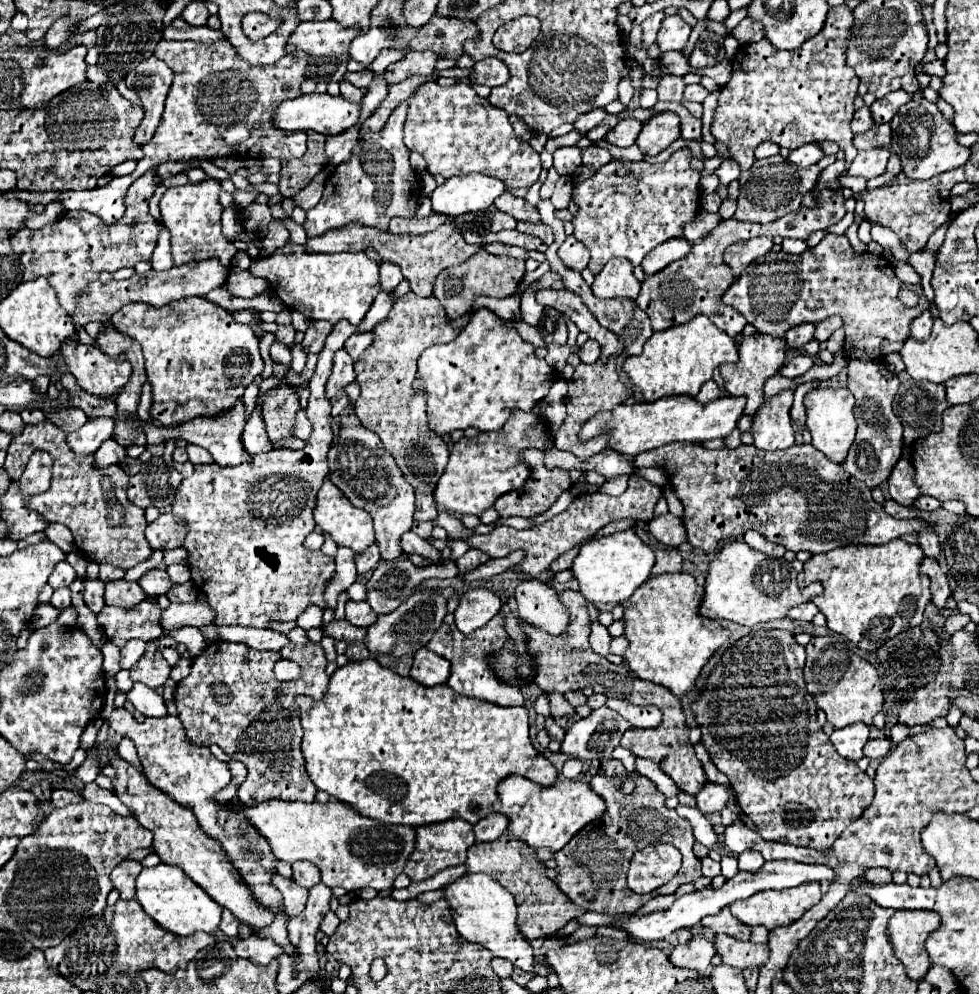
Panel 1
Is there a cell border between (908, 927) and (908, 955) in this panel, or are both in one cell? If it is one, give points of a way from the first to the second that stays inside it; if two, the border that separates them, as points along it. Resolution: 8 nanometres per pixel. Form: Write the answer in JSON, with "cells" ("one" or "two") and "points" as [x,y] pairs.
{"cells":"one","points":[[910,941]]}

